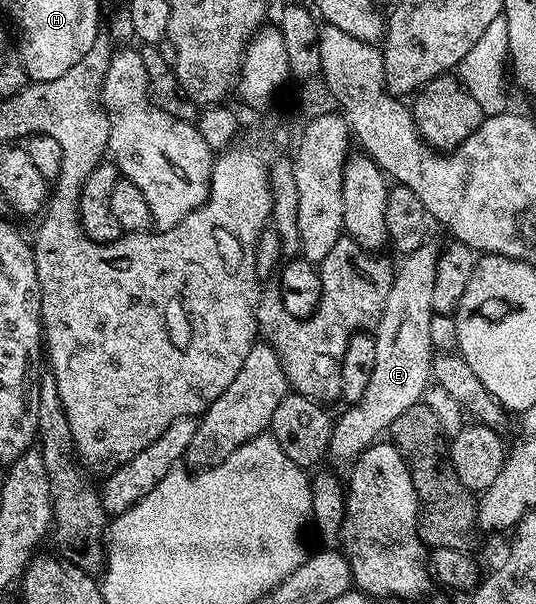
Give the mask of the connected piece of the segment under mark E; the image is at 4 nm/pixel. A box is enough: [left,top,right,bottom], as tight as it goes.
[330,243,441,462]

